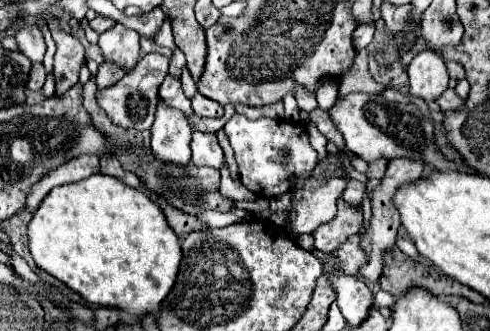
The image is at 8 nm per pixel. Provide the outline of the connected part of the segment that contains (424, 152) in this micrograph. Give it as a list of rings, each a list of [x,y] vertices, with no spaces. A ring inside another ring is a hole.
[[[350,93],[342,101],[336,101],[330,109],[330,117],[344,135],[346,149],[368,163],[376,159],[392,161],[394,157],[414,157],[416,161],[422,159],[424,165],[438,171],[458,171],[458,167],[436,149],[434,123],[414,103],[402,105],[386,101],[382,95]]]

